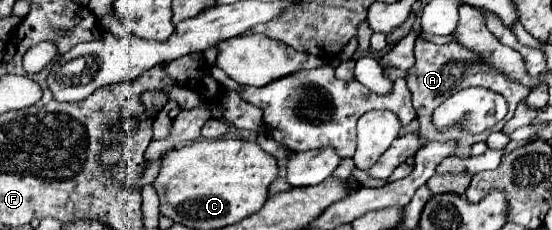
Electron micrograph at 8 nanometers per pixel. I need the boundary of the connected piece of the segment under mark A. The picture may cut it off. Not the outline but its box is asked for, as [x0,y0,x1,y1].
[406,37,530,157]

